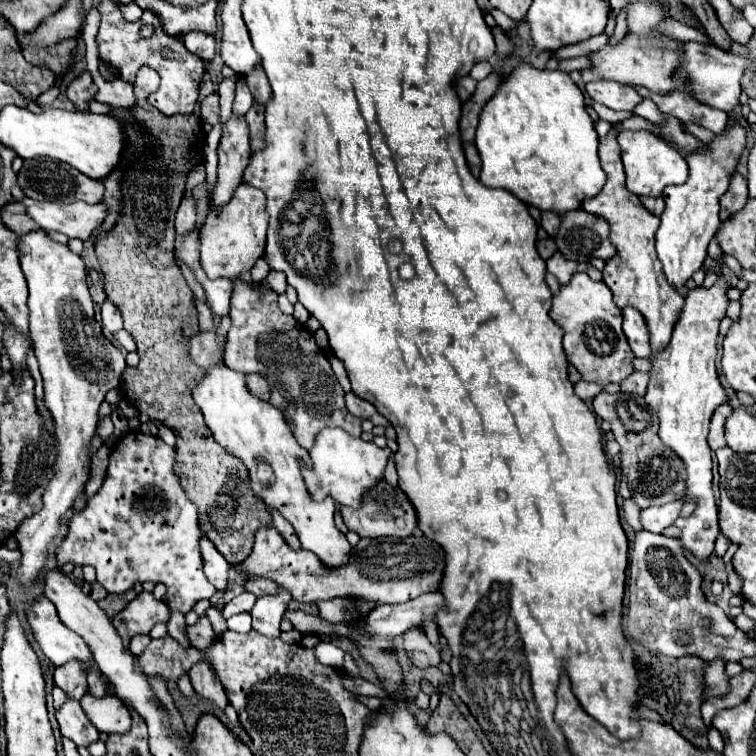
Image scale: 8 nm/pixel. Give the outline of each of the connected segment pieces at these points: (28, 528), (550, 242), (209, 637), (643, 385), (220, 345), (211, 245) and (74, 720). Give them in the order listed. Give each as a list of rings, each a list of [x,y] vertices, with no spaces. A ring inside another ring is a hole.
[[[43,230],[19,238],[19,260],[29,286],[29,334],[45,386],[45,406],[55,420],[57,462],[43,508],[21,522],[15,532],[21,550],[19,582],[33,584],[47,560],[47,544],[57,536],[61,516],[73,506],[89,478],[89,442],[97,428],[97,410],[107,394],[121,384],[125,358],[101,332],[93,316],[87,270],[81,256],[53,242]]]
[[[547,238],[547,240],[541,240],[541,242],[537,242],[537,250],[539,250],[539,254],[541,254],[541,258],[543,258],[543,260],[551,258],[551,256],[557,252],[555,240],[553,240],[553,238]]]
[[[201,616],[201,618],[197,620],[197,624],[187,626],[185,632],[187,632],[189,644],[191,644],[195,650],[199,650],[199,652],[207,650],[207,646],[211,646],[211,642],[215,642],[215,638],[217,638],[215,632],[213,632],[213,628],[211,628],[211,622],[209,622],[205,616]]]
[[[633,372],[629,378],[625,378],[621,382],[621,390],[627,394],[635,394],[635,396],[645,396],[647,392],[647,382],[649,382],[649,374],[645,372]]]
[[[199,332],[197,336],[191,338],[191,360],[201,366],[213,366],[219,364],[223,358],[223,348],[225,348],[225,334],[217,334],[217,332]]]
[[[239,184],[233,198],[219,210],[211,210],[199,234],[199,262],[205,274],[213,278],[231,278],[249,272],[253,264],[265,252],[265,232],[267,232],[267,210],[265,194],[249,184]]]
[[[67,698],[63,702],[63,706],[57,710],[55,718],[59,722],[61,734],[65,738],[73,740],[77,746],[87,746],[87,744],[99,740],[99,732],[95,730],[95,726],[91,726],[91,722],[87,720],[87,716],[81,710],[77,700]]]

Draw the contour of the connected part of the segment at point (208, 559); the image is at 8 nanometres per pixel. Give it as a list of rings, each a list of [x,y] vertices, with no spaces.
[[[207,538],[201,540],[201,554],[203,554],[205,576],[215,584],[217,590],[223,592],[227,586],[227,574],[231,570],[231,564],[217,552],[217,548]]]

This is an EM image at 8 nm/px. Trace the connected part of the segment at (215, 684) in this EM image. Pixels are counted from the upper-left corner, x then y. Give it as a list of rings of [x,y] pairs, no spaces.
[[[205,658],[199,660],[195,664],[195,668],[189,670],[189,678],[191,678],[191,684],[199,696],[213,700],[219,708],[225,708],[229,704],[225,690],[219,682],[219,676],[215,674],[215,670],[211,670],[211,664]]]

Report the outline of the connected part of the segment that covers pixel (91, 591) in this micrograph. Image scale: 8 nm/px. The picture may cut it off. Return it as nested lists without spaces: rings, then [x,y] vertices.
[[[85,582],[83,584],[83,592],[85,592],[85,596],[89,596],[91,600],[101,600],[101,598],[105,598],[107,596],[107,592],[103,590],[103,586],[99,586],[99,582]]]

